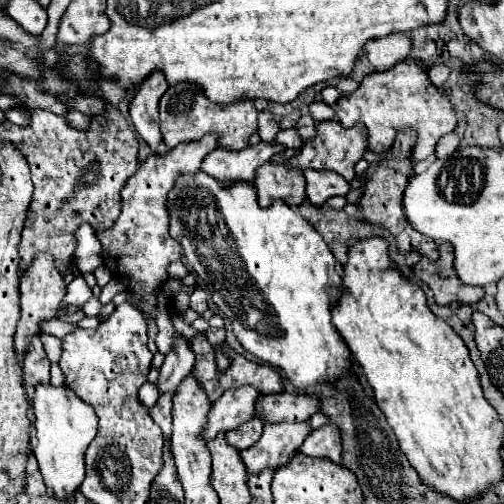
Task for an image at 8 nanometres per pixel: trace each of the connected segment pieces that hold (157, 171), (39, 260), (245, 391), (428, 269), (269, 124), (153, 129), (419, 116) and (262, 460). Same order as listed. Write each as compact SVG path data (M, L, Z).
M208 133L204 135L204 139L200 141L190 141L190 143L180 143L178 147L166 151L164 155L156 155L152 153L148 159L144 159L138 167L138 171L126 181L124 189L122 189L122 209L120 209L120 217L116 219L112 229L106 231L98 231L96 239L102 245L102 261L104 267L112 273L114 279L120 279L128 285L128 293L132 293L132 297L128 299L128 303L132 303L144 317L146 321L154 319L158 333L156 333L156 347L160 353L170 353L176 345L176 339L180 337L180 333L174 329L172 319L170 319L170 309L174 309L172 297L168 297L162 291L162 283L168 279L168 265L172 261L178 261L182 257L182 247L170 237L168 233L168 217L166 217L166 195L168 191L174 187L174 179L182 173L194 173L200 169L204 157L208 153L212 153L218 147L218 135L216 133Z
M40 251L34 255L30 267L22 269L22 277L20 277L20 319L18 319L18 331L14 335L14 347L18 357L24 355L28 343L30 343L30 335L34 335L34 331L40 333L40 321L44 319L52 319L56 317L56 309L60 307L62 299L66 295L66 283L64 277L60 275L60 271L56 269L54 257L46 251Z
M250 385L224 391L222 397L212 403L212 409L208 413L206 441L214 439L214 435L218 435L220 431L236 429L242 423L258 417L256 401L260 397L262 393Z
M452 243L440 245L438 261L430 261L430 259L422 257L414 265L414 275L434 291L438 305L450 305L454 301L462 301L462 303L470 305L470 303L478 303L484 297L482 287L462 285L462 281L458 279L456 269L454 269Z
M258 111L258 125L260 125L258 133L260 133L262 141L268 141L268 143L274 141L274 137L280 131L280 123L278 123L276 115L270 111Z
M162 71L150 73L146 77L136 95L130 101L130 119L138 131L138 135L156 151L158 143L162 141L160 123L158 123L158 101L166 93L168 81Z
M414 59L400 61L388 71L368 73L354 93L340 97L336 105L336 117L344 127L364 123L368 127L368 145L374 153L386 153L400 129L416 129L418 143L412 151L414 161L422 161L434 153L438 139L454 131L458 123L456 111L452 109L446 93L430 83L426 67L418 65Z
M308 421L302 423L266 423L264 433L250 449L242 451L244 465L248 473L258 473L266 467L278 469L290 455L298 451L304 439L312 433Z

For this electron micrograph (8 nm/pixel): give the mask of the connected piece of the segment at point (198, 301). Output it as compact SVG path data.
M196 287L196 291L190 295L190 309L194 309L198 315L202 315L206 307L206 291L202 287Z

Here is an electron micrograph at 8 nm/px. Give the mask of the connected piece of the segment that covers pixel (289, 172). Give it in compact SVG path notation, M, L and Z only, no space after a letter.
M272 161L256 171L254 187L258 189L262 207L268 207L274 199L282 199L288 205L300 205L306 197L306 179L302 171Z

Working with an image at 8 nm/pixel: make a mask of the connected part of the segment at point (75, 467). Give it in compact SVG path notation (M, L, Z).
M38 383L32 399L32 411L38 437L34 455L38 459L40 473L44 477L46 487L52 489L58 499L66 499L80 487L84 479L84 451L96 437L98 417L90 403L82 401L78 395L74 395L74 391L64 385L54 387Z

